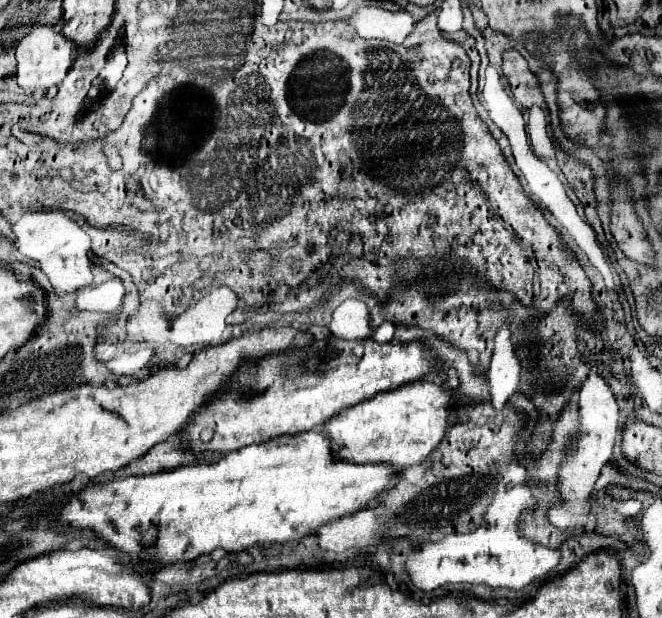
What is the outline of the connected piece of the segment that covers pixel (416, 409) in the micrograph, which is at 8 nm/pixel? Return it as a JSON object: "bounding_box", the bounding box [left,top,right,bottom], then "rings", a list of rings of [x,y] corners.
{"bounding_box":[324,378,460,468],"rings":[[[436,378],[416,380],[392,392],[380,392],[372,400],[360,402],[324,424],[324,434],[332,438],[332,450],[338,458],[350,462],[388,462],[394,468],[420,464],[444,440],[452,410],[460,410],[458,398],[446,382]]]}

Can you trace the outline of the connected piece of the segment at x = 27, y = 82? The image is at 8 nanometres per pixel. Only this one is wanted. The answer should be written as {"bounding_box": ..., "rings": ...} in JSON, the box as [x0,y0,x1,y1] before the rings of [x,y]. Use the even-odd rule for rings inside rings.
{"bounding_box":[16,24,76,92],"rings":[[[34,24],[30,32],[16,44],[18,86],[22,86],[26,92],[36,92],[38,88],[48,90],[52,86],[58,86],[64,80],[74,58],[76,58],[76,44],[64,38],[60,28],[52,24]]]}

